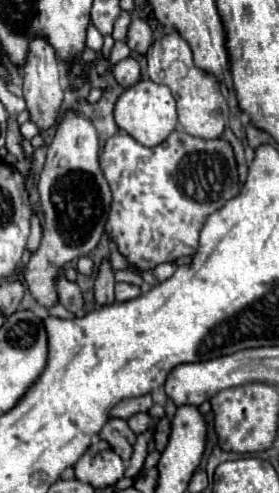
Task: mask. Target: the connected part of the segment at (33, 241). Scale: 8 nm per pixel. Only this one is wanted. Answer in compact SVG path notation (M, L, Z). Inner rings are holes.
M34 214L34 216L32 216L32 232L30 232L30 236L28 236L28 244L26 244L26 248L28 248L32 254L38 250L38 246L40 246L40 238L42 238L40 220L38 220L38 216Z

